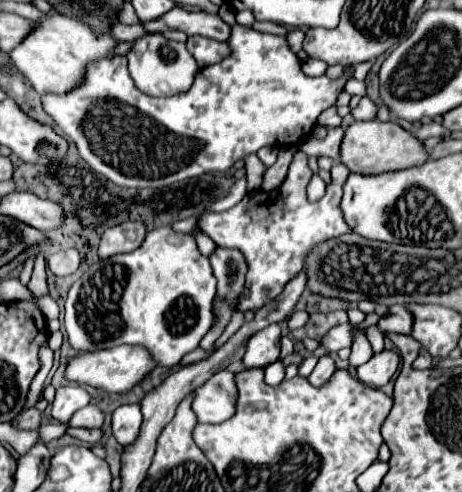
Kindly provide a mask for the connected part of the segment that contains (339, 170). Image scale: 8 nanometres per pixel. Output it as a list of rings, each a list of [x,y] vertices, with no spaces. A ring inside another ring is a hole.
[[[297,149],[285,181],[275,191],[247,193],[235,207],[223,213],[207,213],[199,219],[197,227],[205,231],[219,247],[239,247],[247,259],[247,287],[239,297],[239,311],[255,311],[273,301],[281,294],[283,287],[303,269],[303,255],[307,255],[315,243],[339,237],[349,231],[347,223],[343,223],[343,215],[339,215],[339,199],[343,195],[341,187],[347,177],[349,171],[341,163],[333,163],[331,183],[327,185],[325,197],[317,203],[309,203],[305,197],[305,187],[311,179],[311,169],[307,165],[307,155]],[[293,211],[299,211],[299,217]]]

